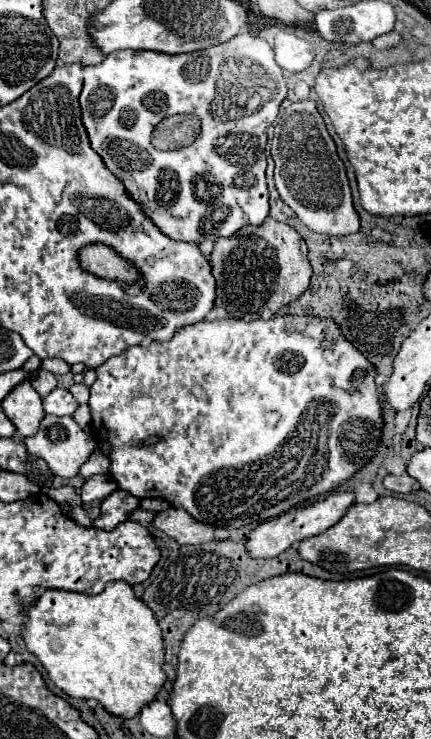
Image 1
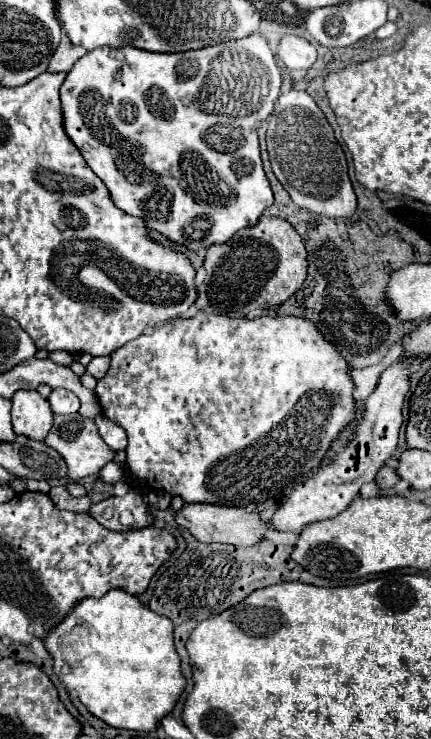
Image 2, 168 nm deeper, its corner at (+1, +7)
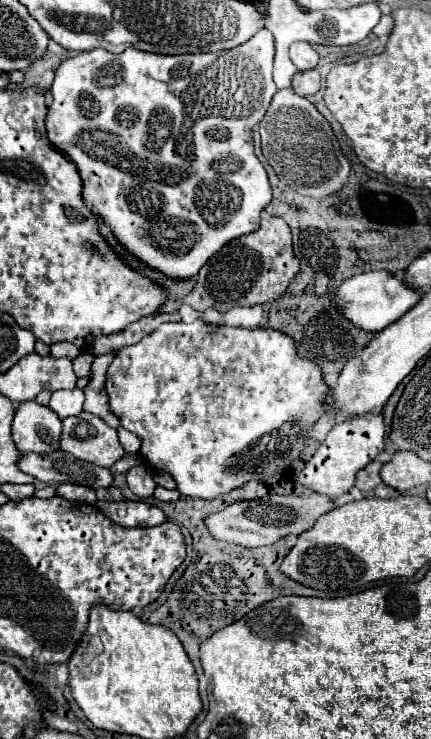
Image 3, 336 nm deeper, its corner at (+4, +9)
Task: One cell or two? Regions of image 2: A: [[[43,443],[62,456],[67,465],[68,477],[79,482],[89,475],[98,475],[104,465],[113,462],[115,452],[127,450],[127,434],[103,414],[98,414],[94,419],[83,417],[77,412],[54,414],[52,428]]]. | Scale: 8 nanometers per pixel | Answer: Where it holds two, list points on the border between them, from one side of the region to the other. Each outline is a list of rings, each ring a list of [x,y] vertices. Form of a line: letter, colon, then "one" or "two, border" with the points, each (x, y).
A: two, border (93, 419), (99, 436), (115, 451)

